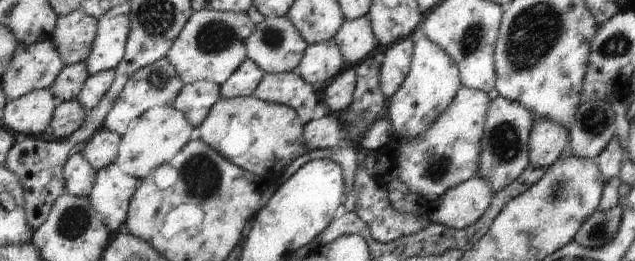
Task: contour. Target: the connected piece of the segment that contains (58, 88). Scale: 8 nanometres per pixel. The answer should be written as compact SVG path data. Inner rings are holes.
M84 63L66 65L49 89L61 101L74 100L80 94L89 75Z

